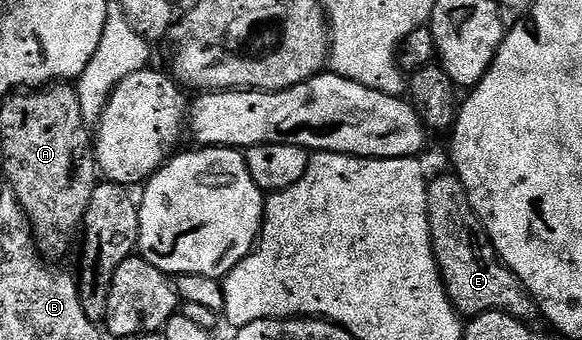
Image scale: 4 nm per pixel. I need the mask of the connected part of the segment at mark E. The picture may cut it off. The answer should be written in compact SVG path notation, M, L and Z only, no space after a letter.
M456 174L437 175L428 180L427 213L433 242L433 256L441 271L447 297L462 317L502 311L524 323L532 324L535 304L532 295L517 280L516 275L497 257L497 250L477 219L464 185Z

